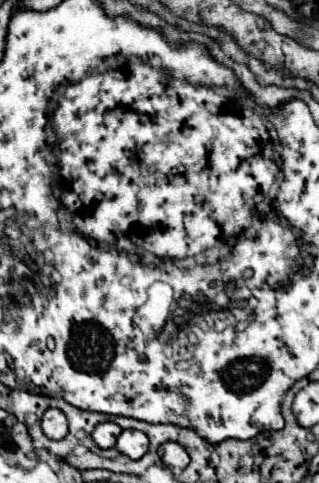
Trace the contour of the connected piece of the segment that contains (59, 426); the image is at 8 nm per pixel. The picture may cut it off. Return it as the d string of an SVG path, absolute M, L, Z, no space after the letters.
M47 408L41 418L41 428L47 438L61 440L67 436L67 418L59 408Z

